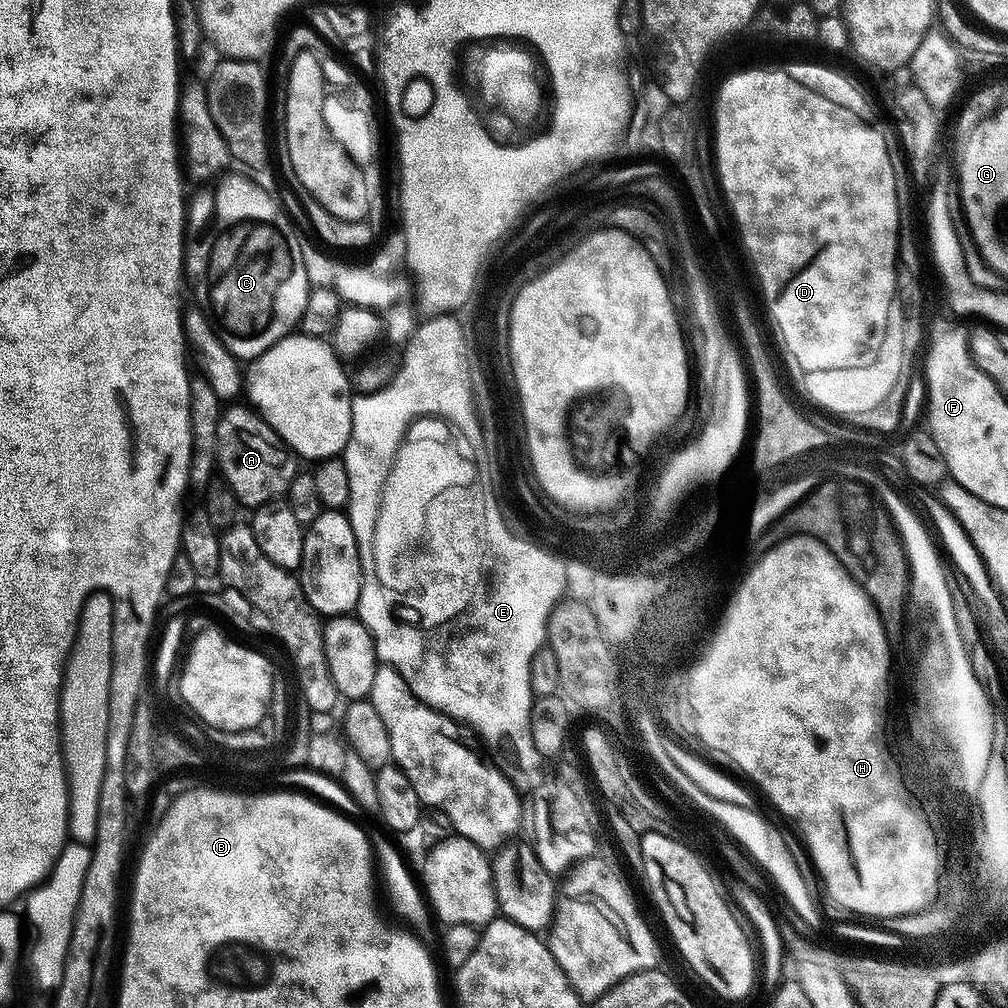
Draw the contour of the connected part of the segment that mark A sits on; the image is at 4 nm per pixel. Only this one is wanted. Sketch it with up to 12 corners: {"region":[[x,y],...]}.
{"region":[[251,407],[221,411],[216,462],[248,510],[279,500],[297,457]]}

